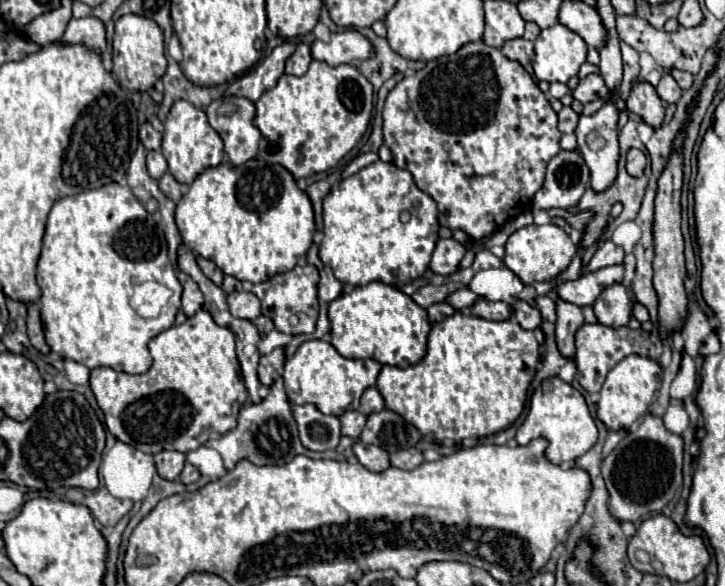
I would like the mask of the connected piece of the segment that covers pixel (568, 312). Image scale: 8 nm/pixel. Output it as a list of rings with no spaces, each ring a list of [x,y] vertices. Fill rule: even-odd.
[[[556,300],[556,312],[558,312],[558,320],[556,320],[558,348],[564,356],[572,358],[574,356],[574,334],[584,324],[582,310],[576,304]]]

